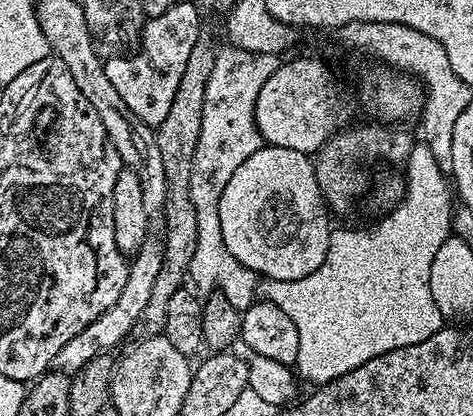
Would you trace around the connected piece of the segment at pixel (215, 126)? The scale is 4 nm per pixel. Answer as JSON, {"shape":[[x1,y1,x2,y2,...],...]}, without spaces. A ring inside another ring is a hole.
{"shape":[[230,45,222,46,218,50,204,94,199,142,195,147,191,167,188,187,196,211,199,232,188,278,198,292,218,291,238,311,244,311,255,302,259,277,253,270,235,261,230,250,223,245,219,198,232,174,251,157,252,153,264,146,264,139,254,121,255,101,258,100,264,82,271,77,280,62,276,54,251,52]]}

